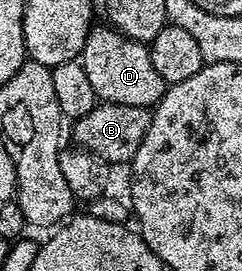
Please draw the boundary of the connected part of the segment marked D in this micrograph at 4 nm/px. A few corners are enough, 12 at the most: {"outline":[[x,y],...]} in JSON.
{"outline":[[94,25],[79,61],[101,102],[152,108],[148,45]]}

